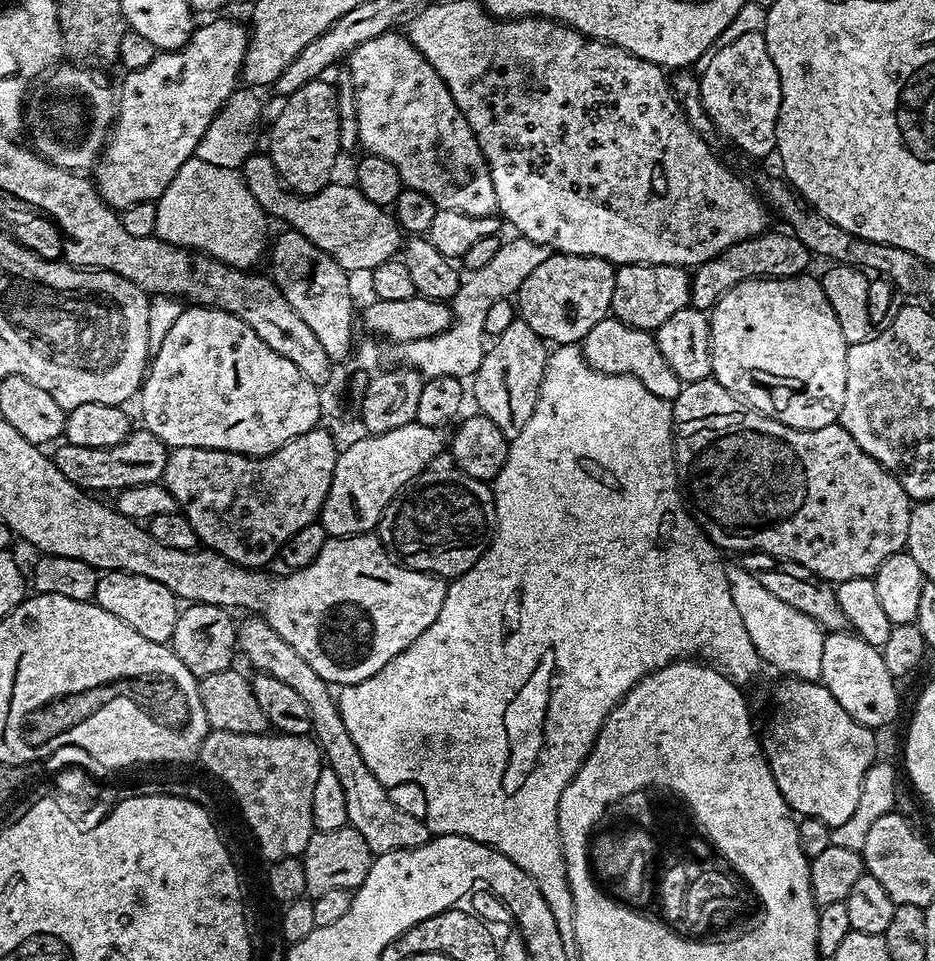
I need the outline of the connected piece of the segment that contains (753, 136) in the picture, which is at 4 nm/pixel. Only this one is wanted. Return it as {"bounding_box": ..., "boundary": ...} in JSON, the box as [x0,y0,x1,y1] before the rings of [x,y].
{"bounding_box":[699,32,782,156],"boundary":[[[763,32],[754,34],[742,34],[742,38],[734,38],[726,46],[716,48],[707,57],[708,65],[704,73],[699,73],[700,101],[704,107],[704,113],[712,122],[712,127],[718,133],[721,132],[734,147],[748,156],[772,156],[776,151],[776,123],[780,113],[782,102],[782,90],[778,70],[770,58],[770,50],[766,50],[766,38]]]}

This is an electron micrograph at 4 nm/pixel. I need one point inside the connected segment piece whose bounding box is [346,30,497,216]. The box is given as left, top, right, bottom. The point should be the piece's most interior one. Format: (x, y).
(406, 114)

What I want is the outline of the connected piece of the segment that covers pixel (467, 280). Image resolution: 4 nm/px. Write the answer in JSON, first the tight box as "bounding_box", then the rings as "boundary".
{"bounding_box":[407,235,550,378],"boundary":[[[517,235],[516,240],[505,239],[501,243],[498,254],[482,270],[468,272],[463,277],[460,293],[451,300],[452,324],[445,332],[437,336],[413,340],[407,345],[407,363],[420,373],[421,377],[430,376],[459,376],[471,378],[475,376],[478,366],[482,366],[482,358],[486,351],[486,310],[490,310],[492,294],[515,294],[520,291],[522,282],[546,262],[550,255],[549,249],[542,247],[538,242],[530,242],[525,236]]]}

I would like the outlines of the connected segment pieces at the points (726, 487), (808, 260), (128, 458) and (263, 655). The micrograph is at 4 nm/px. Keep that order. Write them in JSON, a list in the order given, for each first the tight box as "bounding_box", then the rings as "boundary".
[{"bounding_box":[671,378,914,582],"boundary":[[[715,378],[684,385],[678,398],[671,401],[671,406],[676,479],[692,516],[717,548],[721,550],[733,548],[736,554],[765,552],[774,554],[778,558],[790,558],[790,562],[798,562],[798,566],[806,566],[806,570],[818,574],[825,582],[839,582],[863,576],[875,577],[878,566],[882,566],[882,562],[886,562],[890,554],[905,551],[910,530],[910,514],[914,507],[913,501],[909,500],[906,490],[902,490],[900,483],[883,466],[874,462],[874,458],[870,458],[870,454],[866,454],[866,450],[862,450],[862,446],[858,446],[858,442],[854,442],[854,438],[850,438],[850,434],[846,434],[846,430],[840,427],[839,423],[822,426],[822,430],[791,428],[782,422],[763,416],[754,408],[749,408],[739,396],[723,388]]]},{"bounding_box":[691,230,814,313],"boundary":[[[769,230],[763,232],[761,236],[746,238],[734,246],[722,250],[722,254],[696,265],[691,273],[691,307],[711,313],[712,307],[718,302],[718,298],[722,298],[722,294],[726,294],[726,290],[738,286],[738,282],[763,280],[765,278],[781,280],[782,278],[805,275],[811,269],[808,267],[811,266],[812,260],[814,261],[814,253],[791,231],[783,231]]]},{"bounding_box":[51,430,170,494],"boundary":[[[146,430],[132,431],[122,442],[118,442],[118,446],[74,446],[60,442],[55,448],[56,452],[53,451],[51,457],[58,470],[62,470],[70,482],[92,494],[112,494],[122,488],[163,481],[170,451],[168,445]]]},{"bounding_box":[238,618,430,854],"boundary":[[[248,618],[252,620],[240,620],[238,624],[238,652],[241,657],[245,656],[256,672],[270,674],[270,678],[279,678],[290,686],[290,690],[296,691],[306,702],[306,706],[312,715],[312,732],[314,739],[320,746],[323,759],[327,767],[338,774],[338,782],[342,782],[342,790],[346,794],[346,814],[348,824],[366,838],[366,846],[374,854],[393,852],[394,850],[410,850],[422,846],[430,839],[427,823],[418,818],[410,818],[403,810],[398,810],[394,802],[390,802],[390,794],[374,774],[370,774],[370,766],[362,762],[362,754],[358,754],[358,746],[354,746],[354,738],[346,734],[346,726],[342,722],[342,714],[337,697],[333,689],[310,665],[303,660],[262,618]]]}]

